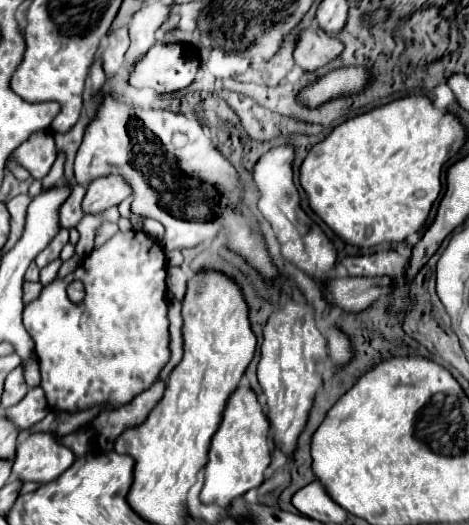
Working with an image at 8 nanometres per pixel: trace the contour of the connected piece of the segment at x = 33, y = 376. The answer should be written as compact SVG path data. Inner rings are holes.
M31 357L31 359L27 359L27 361L23 361L23 363L27 363L27 367L25 367L25 379L27 379L27 385L31 387L31 389L35 389L39 383L41 383L41 377L39 377L39 365L37 365L37 359L35 357Z

